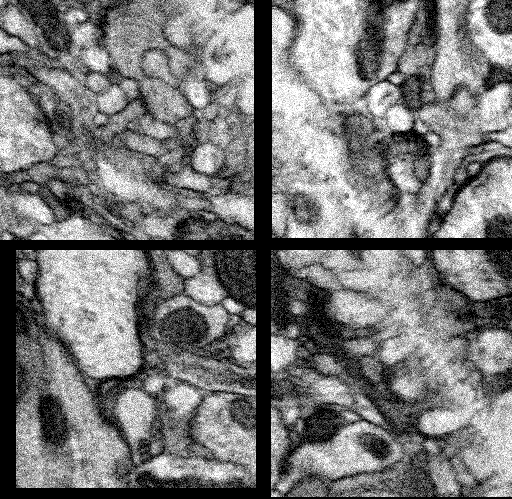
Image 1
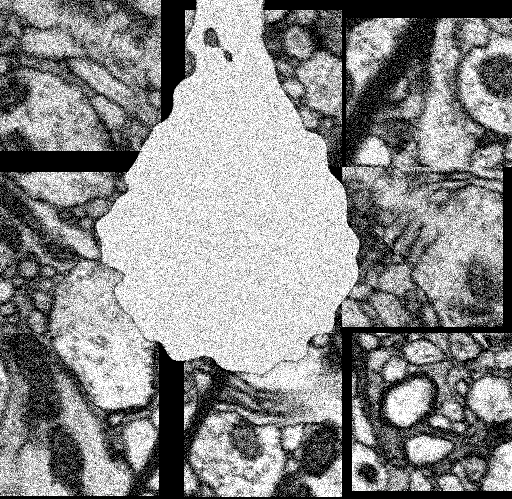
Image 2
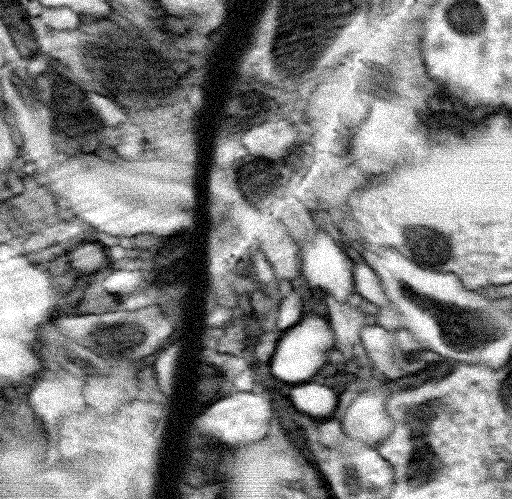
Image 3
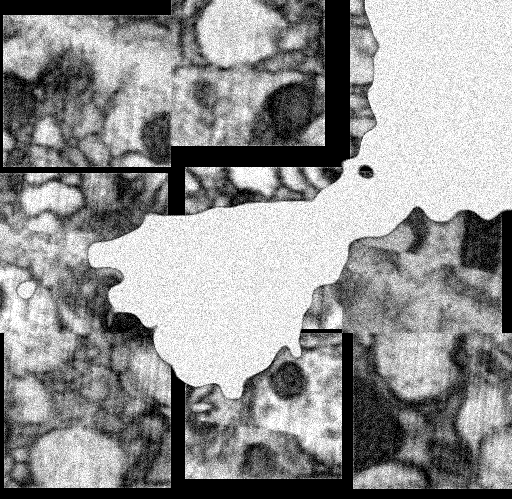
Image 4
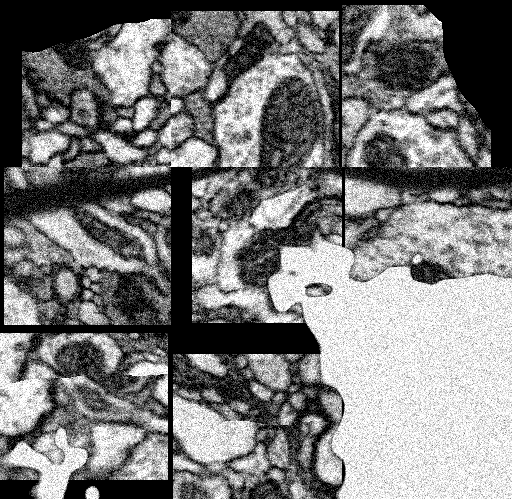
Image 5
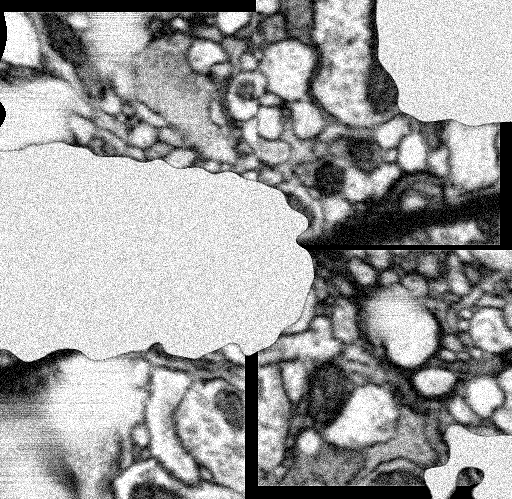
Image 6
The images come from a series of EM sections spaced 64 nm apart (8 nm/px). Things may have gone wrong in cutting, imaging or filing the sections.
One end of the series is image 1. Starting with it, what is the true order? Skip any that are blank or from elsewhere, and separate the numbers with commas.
1, 2, 6, 5, 3, 4

